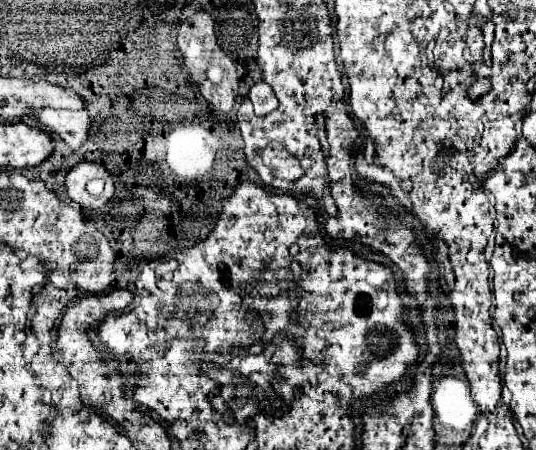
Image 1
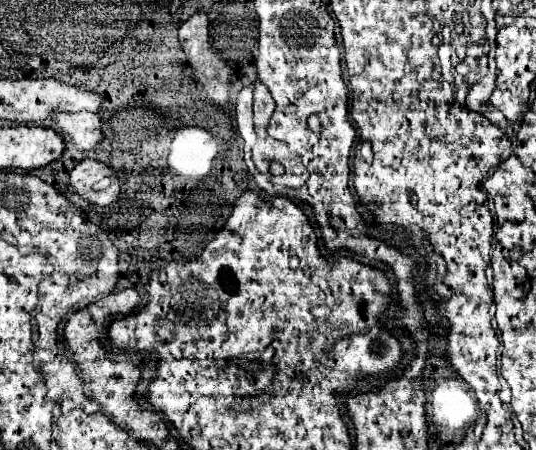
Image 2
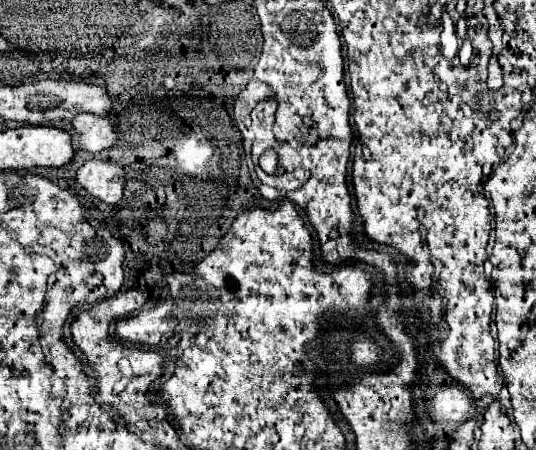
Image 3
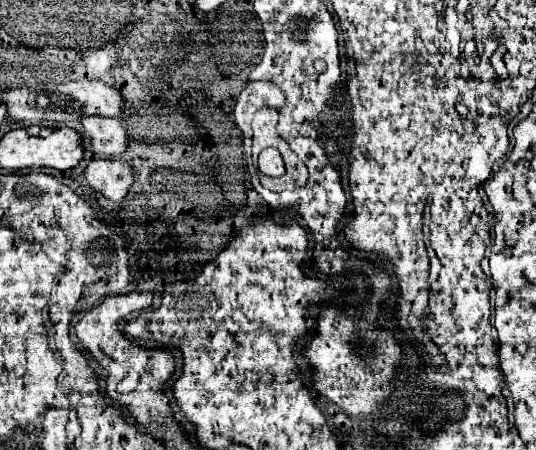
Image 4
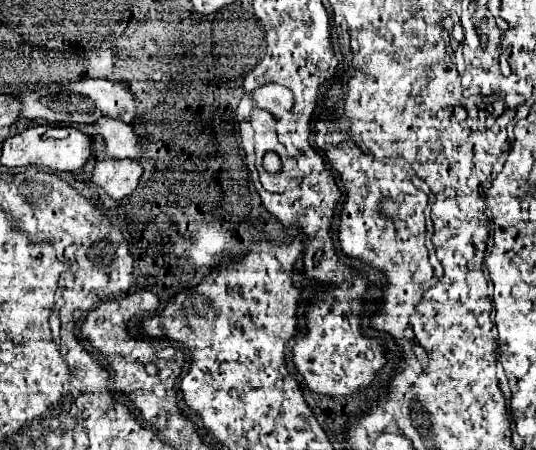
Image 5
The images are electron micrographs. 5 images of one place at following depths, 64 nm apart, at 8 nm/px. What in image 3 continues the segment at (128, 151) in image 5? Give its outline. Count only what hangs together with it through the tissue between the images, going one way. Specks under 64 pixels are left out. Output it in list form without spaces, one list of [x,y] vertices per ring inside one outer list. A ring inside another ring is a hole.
[[[82,112],[72,120],[72,126],[80,132],[80,138],[82,138],[80,142],[88,152],[102,152],[118,144],[114,126],[104,116]]]

